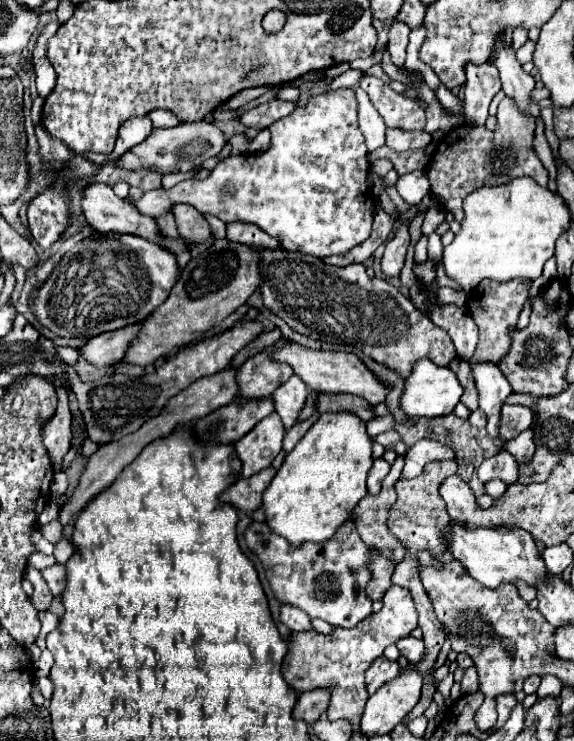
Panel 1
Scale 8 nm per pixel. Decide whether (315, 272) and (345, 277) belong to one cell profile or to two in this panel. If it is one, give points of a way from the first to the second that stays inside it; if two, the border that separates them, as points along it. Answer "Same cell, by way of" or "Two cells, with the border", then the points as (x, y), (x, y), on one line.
Same cell, by way of (345, 276)

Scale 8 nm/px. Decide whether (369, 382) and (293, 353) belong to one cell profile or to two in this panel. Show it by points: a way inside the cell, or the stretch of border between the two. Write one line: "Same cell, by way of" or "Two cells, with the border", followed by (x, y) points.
Same cell, by way of (333, 371)

